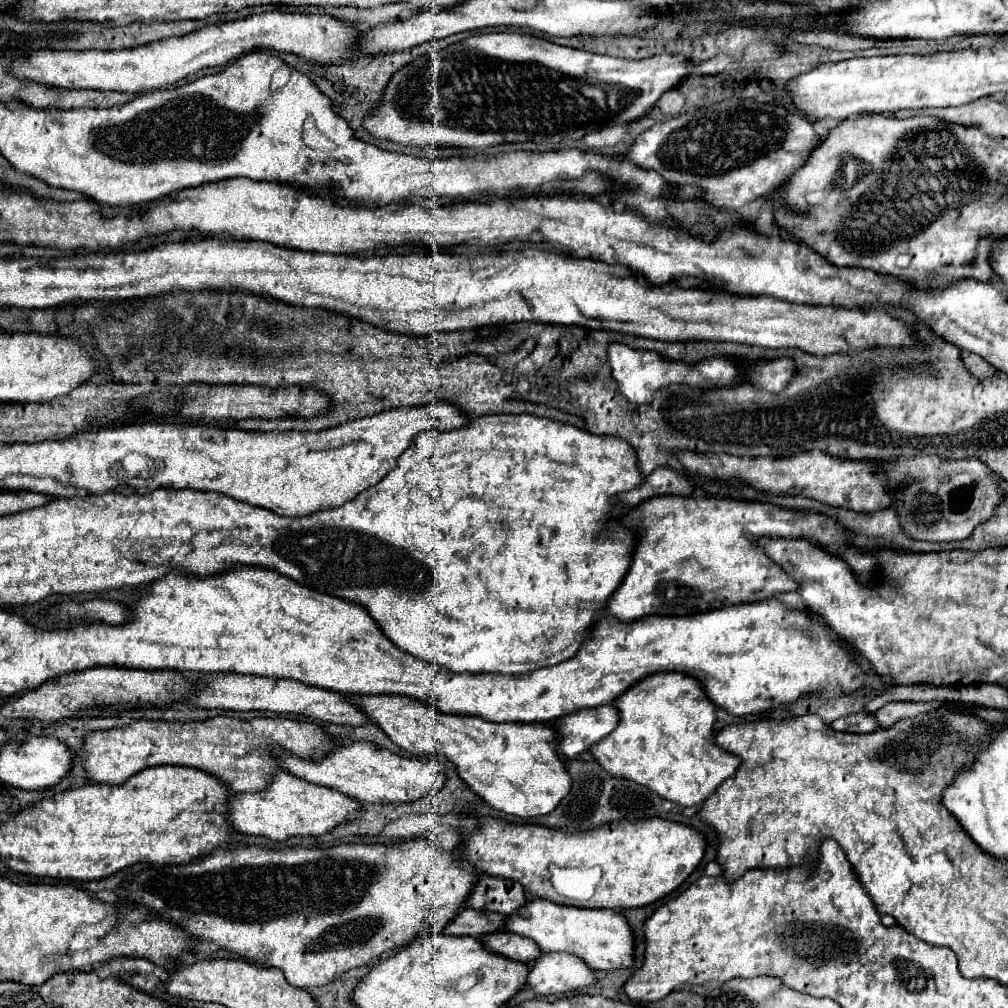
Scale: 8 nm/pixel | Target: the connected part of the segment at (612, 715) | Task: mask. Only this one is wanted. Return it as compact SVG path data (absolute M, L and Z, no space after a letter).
M609 706L579 710L555 722L559 732L559 752L565 758L577 758L581 752L589 750L593 744L603 740L619 724L619 710Z

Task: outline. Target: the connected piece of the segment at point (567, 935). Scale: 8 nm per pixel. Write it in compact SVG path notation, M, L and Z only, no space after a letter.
M533 898L519 910L519 914L511 914L505 922L507 932L515 932L519 936L531 938L539 944L541 952L567 952L573 956L583 958L591 968L607 972L607 970L617 970L617 968L631 968L635 962L635 936L633 930L627 922L627 918L615 910L585 910L585 908L575 908L575 906L559 906L547 900Z

